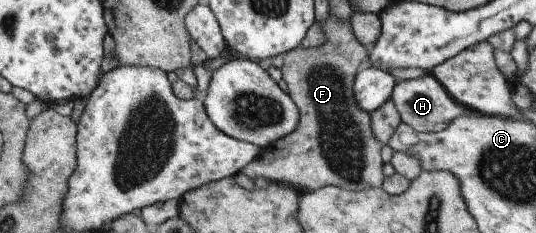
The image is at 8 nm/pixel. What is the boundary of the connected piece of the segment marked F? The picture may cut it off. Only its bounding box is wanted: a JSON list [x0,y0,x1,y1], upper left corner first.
[241,17,384,192]

